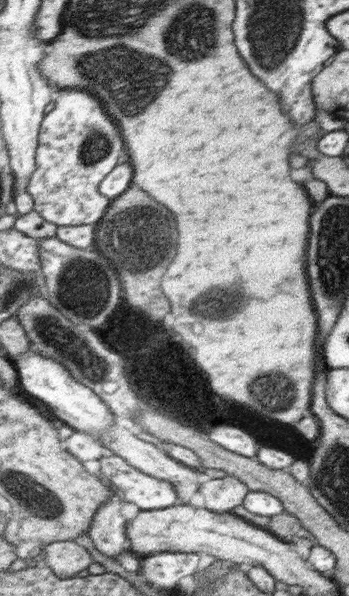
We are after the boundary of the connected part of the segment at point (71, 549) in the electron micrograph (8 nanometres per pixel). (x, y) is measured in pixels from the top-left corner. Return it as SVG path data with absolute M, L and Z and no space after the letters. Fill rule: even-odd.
M74 540L52 543L46 548L46 553L44 564L63 578L77 577L95 562L92 553Z

